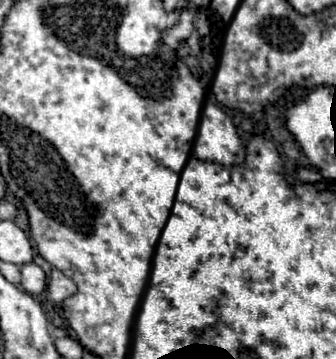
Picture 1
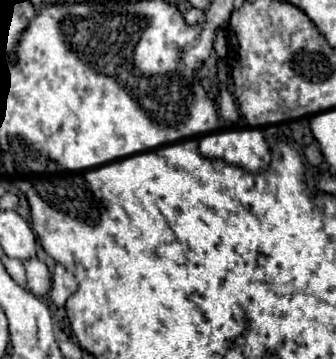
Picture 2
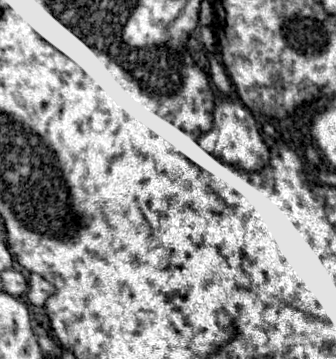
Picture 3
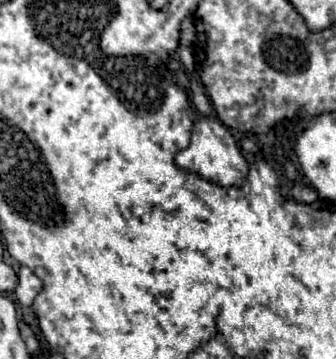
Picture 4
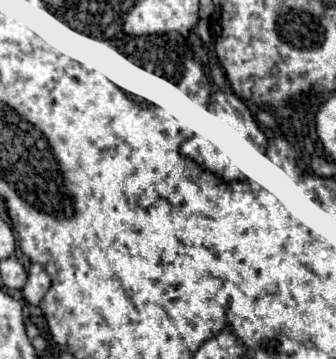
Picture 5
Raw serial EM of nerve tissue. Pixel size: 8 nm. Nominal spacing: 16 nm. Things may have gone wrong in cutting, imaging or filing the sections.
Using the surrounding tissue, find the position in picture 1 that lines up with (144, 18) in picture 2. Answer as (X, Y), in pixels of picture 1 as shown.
(125, 4)

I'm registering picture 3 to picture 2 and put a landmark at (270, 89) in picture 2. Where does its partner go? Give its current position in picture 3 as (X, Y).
(263, 60)

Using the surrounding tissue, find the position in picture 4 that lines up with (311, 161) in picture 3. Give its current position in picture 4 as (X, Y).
(288, 176)

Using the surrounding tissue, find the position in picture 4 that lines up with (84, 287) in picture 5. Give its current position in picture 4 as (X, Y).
(74, 292)

